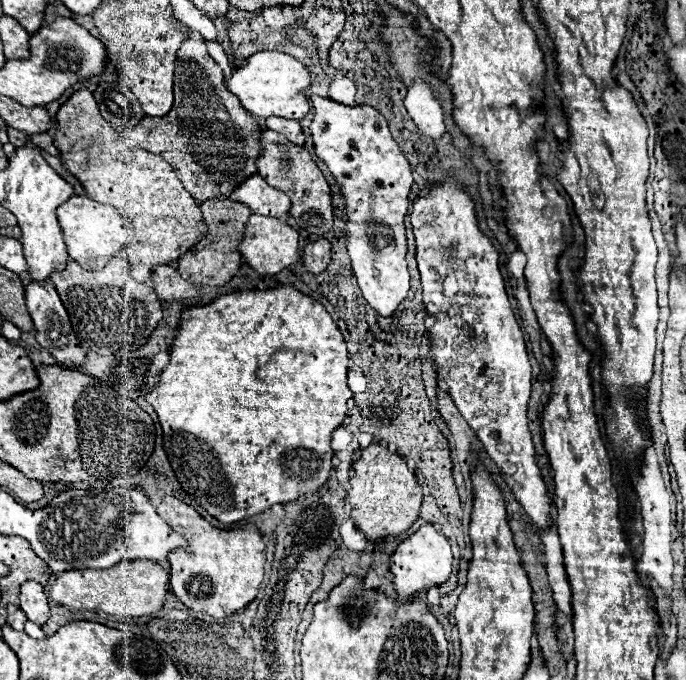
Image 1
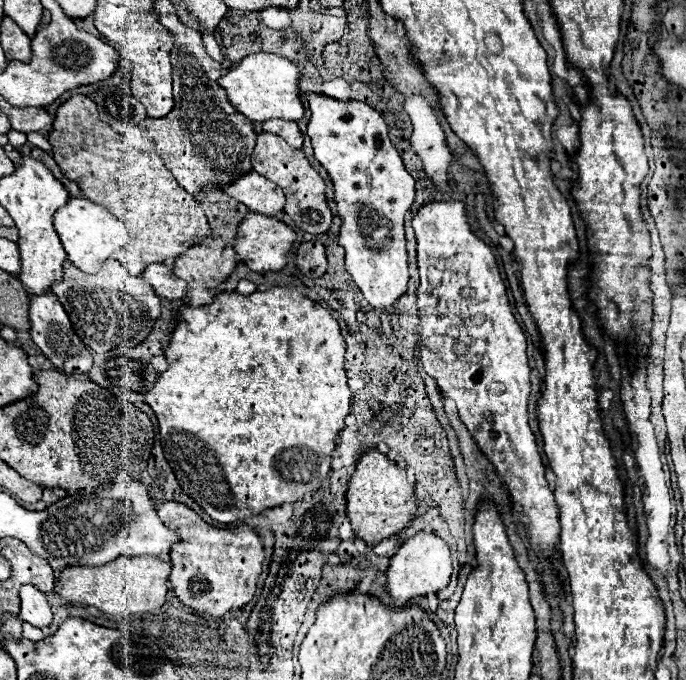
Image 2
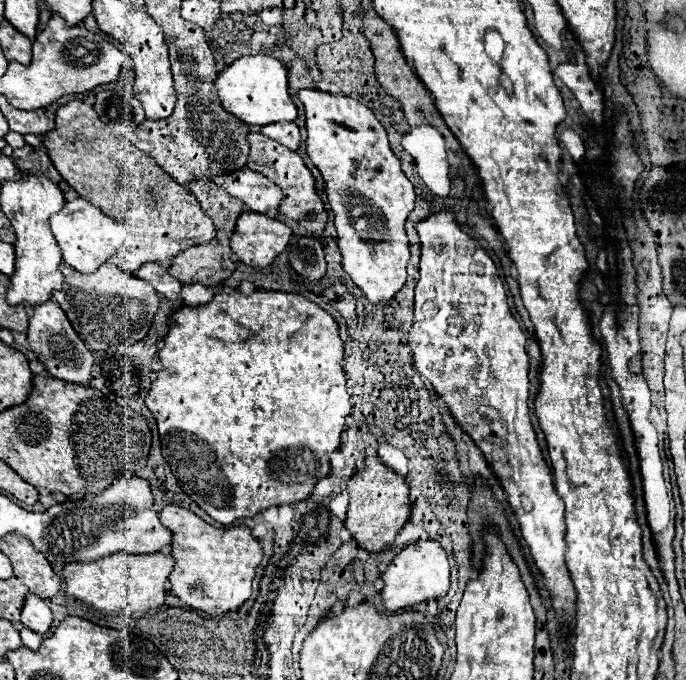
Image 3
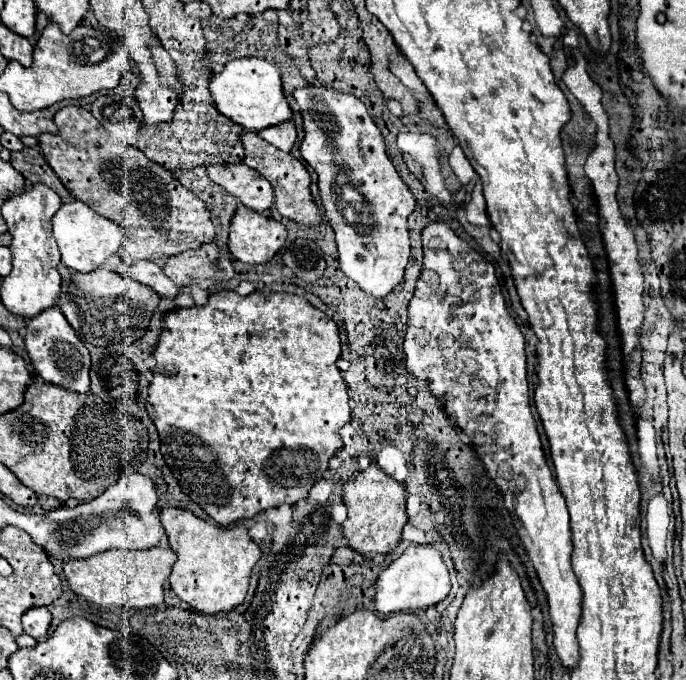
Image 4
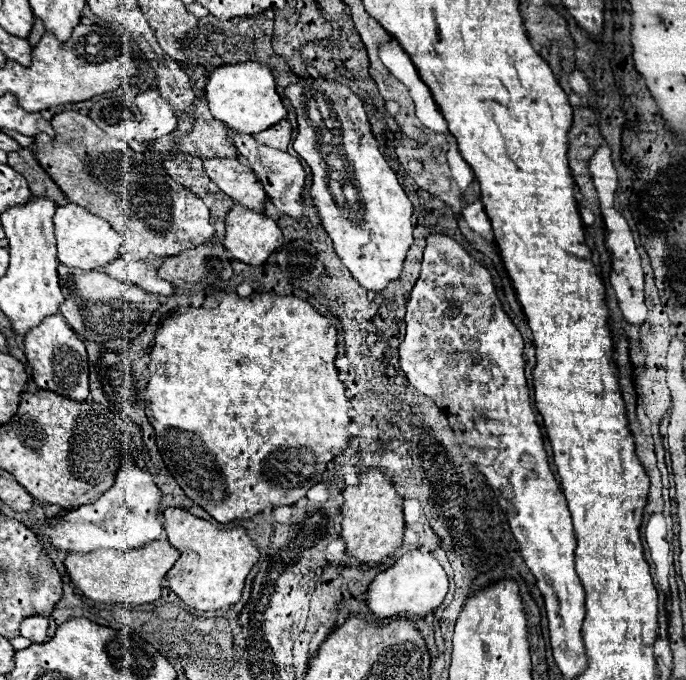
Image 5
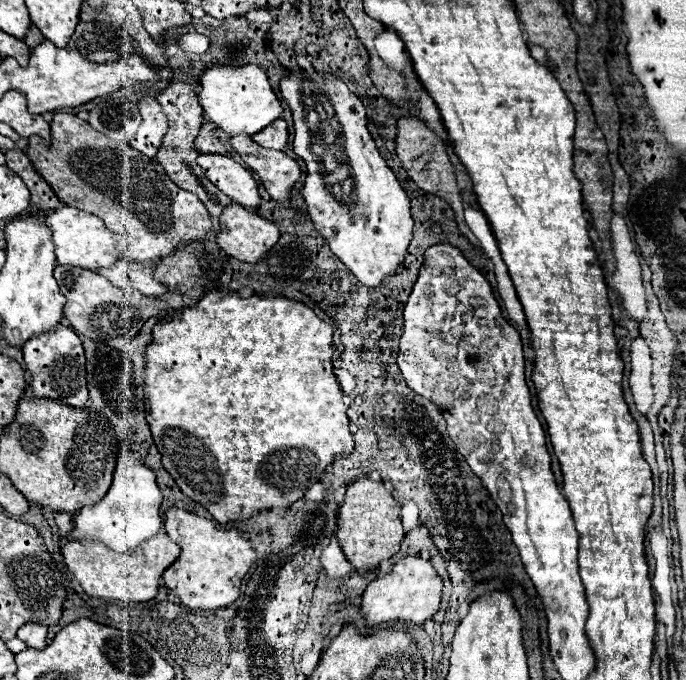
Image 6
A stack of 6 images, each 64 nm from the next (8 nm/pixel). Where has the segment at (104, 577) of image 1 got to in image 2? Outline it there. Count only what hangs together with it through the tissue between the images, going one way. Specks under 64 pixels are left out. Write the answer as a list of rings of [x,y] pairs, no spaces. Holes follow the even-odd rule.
[[[120,556],[118,560],[106,566],[74,566],[62,570],[56,594],[70,604],[94,606],[106,614],[120,616],[120,614],[148,614],[162,608],[166,594],[168,594],[168,576],[170,576],[170,562],[152,556]]]

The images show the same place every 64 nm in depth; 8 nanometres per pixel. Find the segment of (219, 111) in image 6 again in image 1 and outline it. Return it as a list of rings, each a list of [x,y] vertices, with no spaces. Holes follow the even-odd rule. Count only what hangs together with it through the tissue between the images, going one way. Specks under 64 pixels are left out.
[[[264,50],[246,58],[246,64],[236,68],[232,78],[226,80],[226,88],[236,94],[240,104],[256,118],[280,116],[286,120],[302,120],[310,110],[308,90],[312,88],[312,78],[308,68],[290,54],[278,50]]]

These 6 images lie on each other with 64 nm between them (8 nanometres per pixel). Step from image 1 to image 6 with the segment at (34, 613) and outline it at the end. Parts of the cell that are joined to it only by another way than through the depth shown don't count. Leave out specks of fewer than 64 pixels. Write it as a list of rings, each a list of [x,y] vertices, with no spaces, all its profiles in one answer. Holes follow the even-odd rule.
[[[24,624],[20,630],[18,630],[18,638],[24,640],[30,648],[36,648],[36,650],[42,650],[46,646],[46,632],[48,628],[42,626],[42,624]]]

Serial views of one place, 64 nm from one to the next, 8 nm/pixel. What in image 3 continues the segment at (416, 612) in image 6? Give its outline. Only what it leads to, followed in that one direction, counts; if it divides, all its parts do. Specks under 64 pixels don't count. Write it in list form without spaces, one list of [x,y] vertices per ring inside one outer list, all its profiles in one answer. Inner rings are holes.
[[[416,540],[394,556],[390,566],[382,574],[382,580],[384,580],[384,588],[382,588],[384,608],[390,612],[408,608],[418,602],[426,602],[428,598],[440,598],[450,588],[448,554],[438,540]]]

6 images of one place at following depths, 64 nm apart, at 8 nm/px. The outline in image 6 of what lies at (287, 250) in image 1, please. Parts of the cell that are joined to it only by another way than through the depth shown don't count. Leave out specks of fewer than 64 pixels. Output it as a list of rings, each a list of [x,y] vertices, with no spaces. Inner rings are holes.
[[[232,202],[220,216],[220,234],[216,242],[232,258],[256,264],[278,238],[280,232],[274,222]]]

